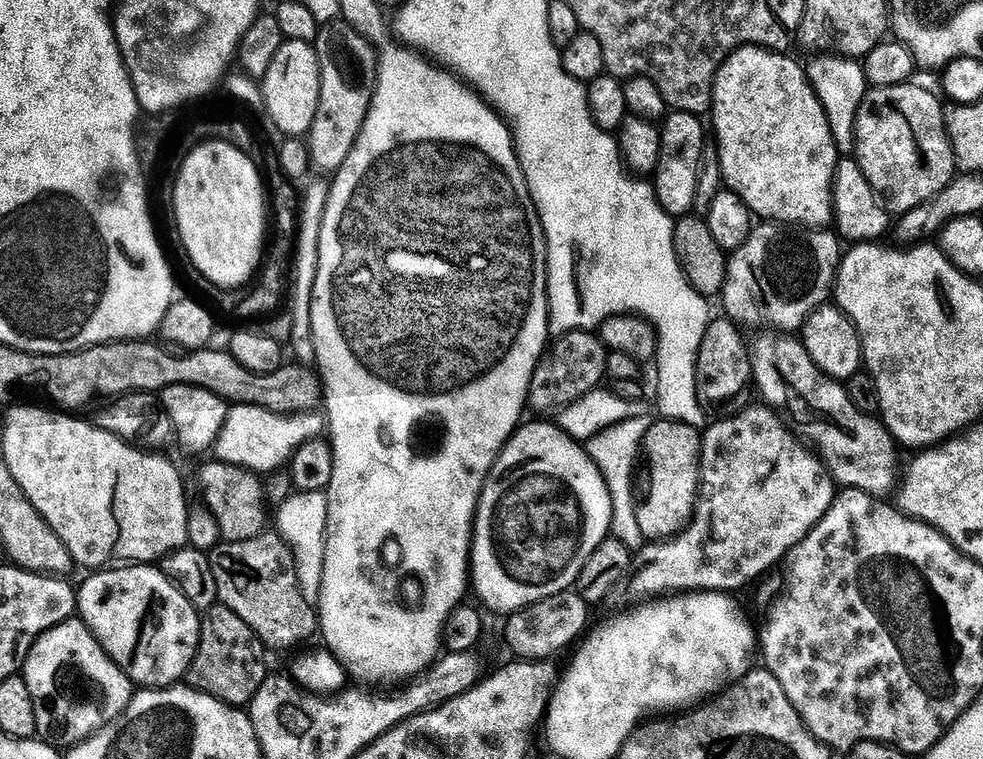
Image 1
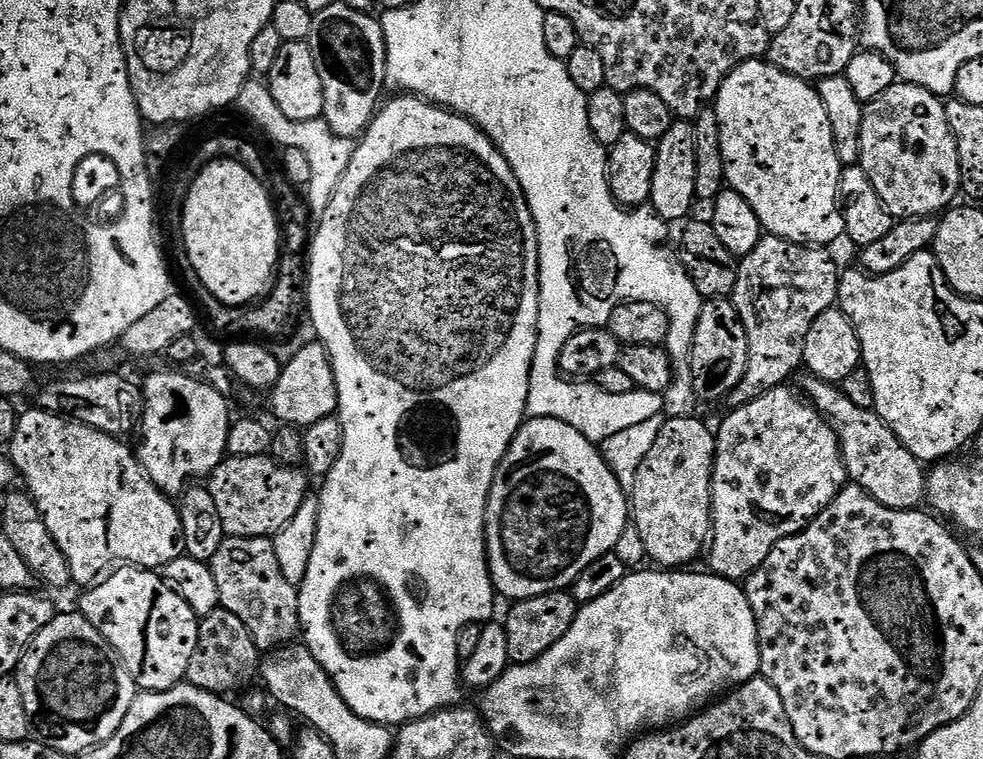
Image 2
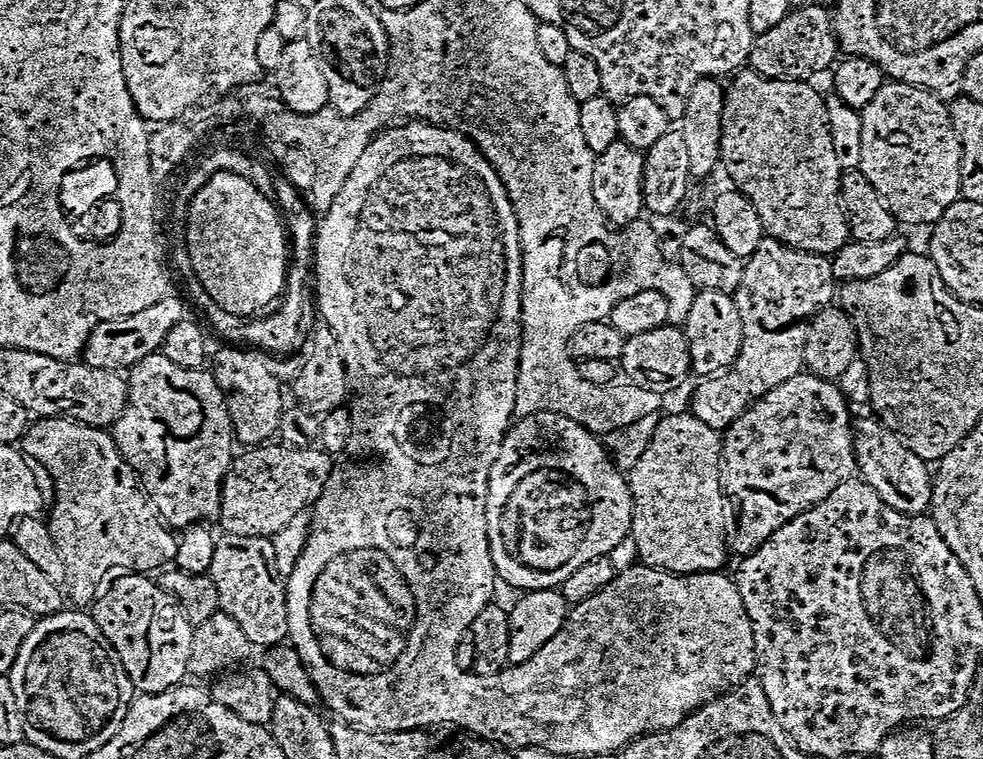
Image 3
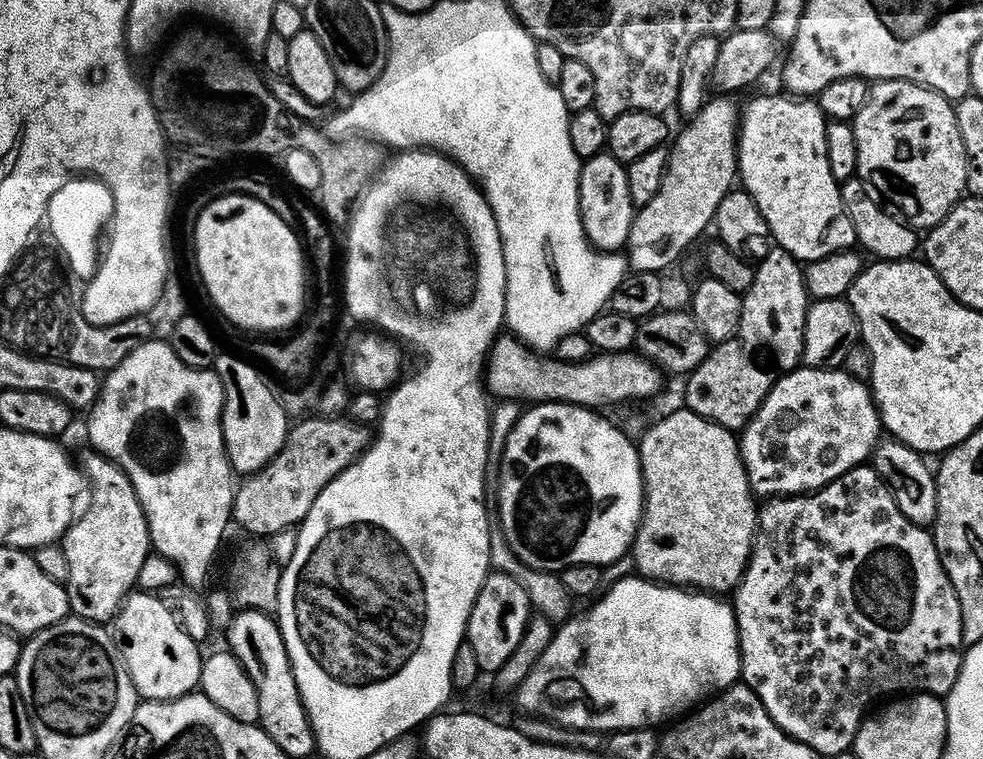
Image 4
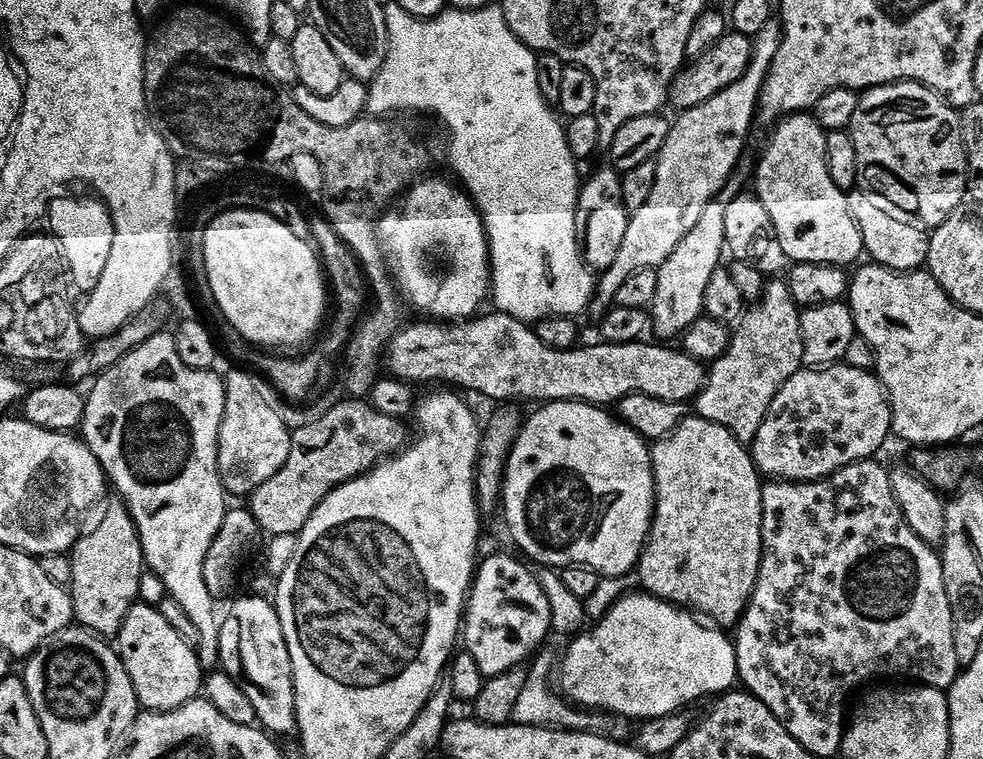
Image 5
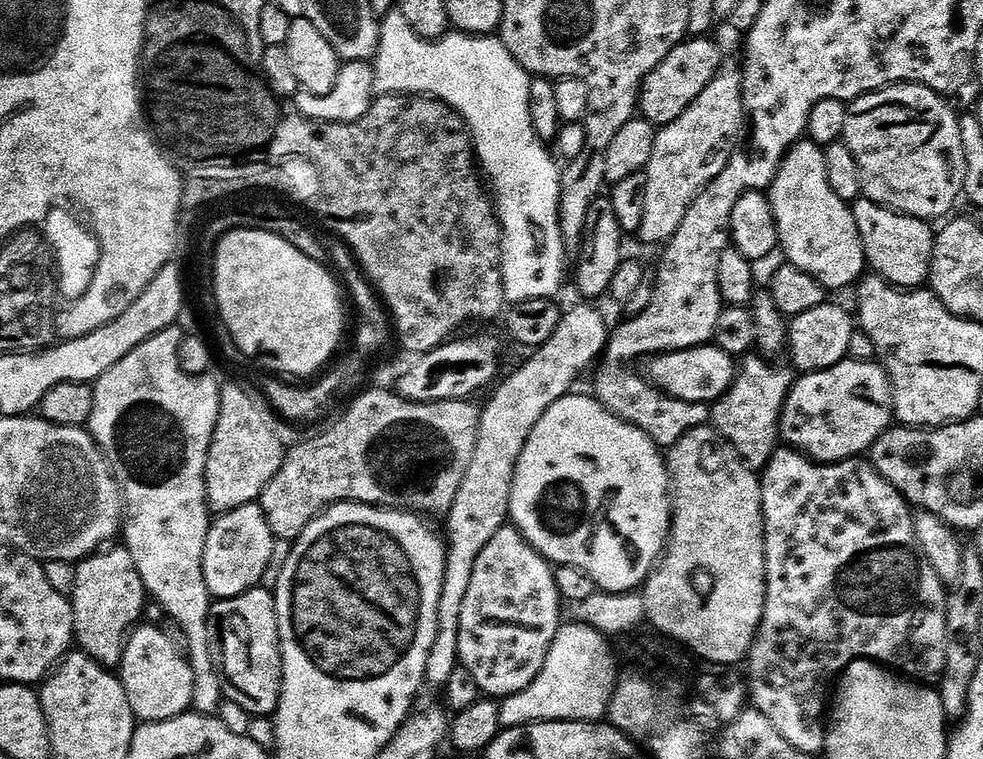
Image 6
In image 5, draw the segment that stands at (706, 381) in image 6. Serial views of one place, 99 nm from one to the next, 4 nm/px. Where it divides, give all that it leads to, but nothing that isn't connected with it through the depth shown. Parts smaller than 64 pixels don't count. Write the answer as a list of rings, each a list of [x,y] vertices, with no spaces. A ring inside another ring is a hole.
[[[501,311],[479,315],[466,321],[454,323],[422,320],[420,324],[408,325],[397,332],[388,345],[384,364],[393,378],[409,384],[416,382],[450,382],[476,392],[490,400],[540,400],[541,403],[556,403],[577,400],[597,406],[612,406],[630,395],[653,397],[668,404],[686,404],[693,401],[704,387],[705,365],[688,353],[672,350],[648,340],[624,344],[595,342],[592,346],[576,346],[571,350],[558,350],[544,344],[533,327]]]

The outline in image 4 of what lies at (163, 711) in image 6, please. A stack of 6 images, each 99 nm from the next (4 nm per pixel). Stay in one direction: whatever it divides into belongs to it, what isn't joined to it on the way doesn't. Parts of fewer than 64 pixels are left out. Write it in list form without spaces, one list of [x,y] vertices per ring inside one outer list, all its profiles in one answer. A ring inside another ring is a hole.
[[[137,591],[124,601],[120,615],[114,621],[114,639],[120,649],[120,659],[128,667],[136,693],[145,701],[180,700],[193,695],[201,687],[205,661],[200,656],[201,645],[195,644],[182,626],[166,610],[159,595],[147,596]]]

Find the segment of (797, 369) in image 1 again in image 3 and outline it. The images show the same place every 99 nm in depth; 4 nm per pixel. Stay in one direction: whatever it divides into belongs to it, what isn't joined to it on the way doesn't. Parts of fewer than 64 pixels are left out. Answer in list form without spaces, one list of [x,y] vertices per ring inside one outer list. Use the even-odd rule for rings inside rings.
[[[876,418],[871,419],[857,419],[854,424],[854,460],[856,456],[859,475],[875,490],[878,498],[894,511],[905,512],[908,516],[925,515],[932,506],[932,472],[929,461],[918,458],[918,454],[914,454],[914,450],[910,450],[902,437],[887,424]]]

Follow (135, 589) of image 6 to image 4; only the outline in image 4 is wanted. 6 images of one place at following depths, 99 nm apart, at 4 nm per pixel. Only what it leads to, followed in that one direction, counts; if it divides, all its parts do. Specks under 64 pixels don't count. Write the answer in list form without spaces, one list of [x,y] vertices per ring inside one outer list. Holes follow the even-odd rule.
[[[91,455],[82,460],[82,467],[92,486],[92,509],[65,534],[62,547],[70,562],[66,587],[71,615],[104,626],[115,621],[124,601],[133,595],[153,547],[148,519],[130,478],[113,460]]]

